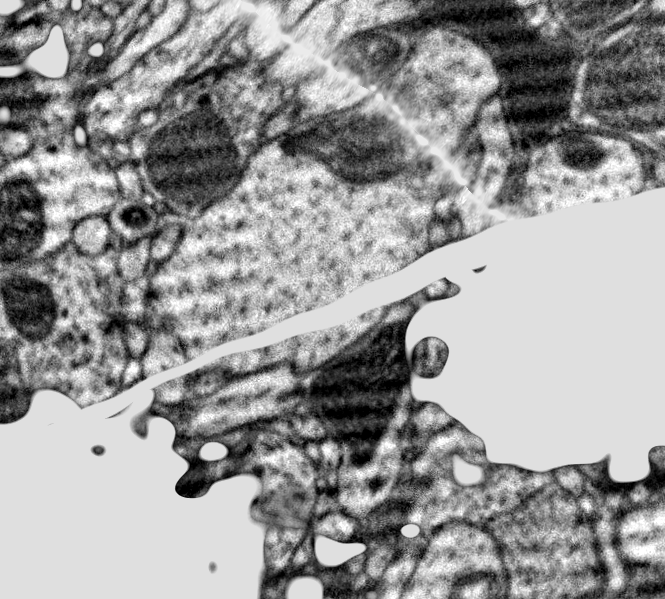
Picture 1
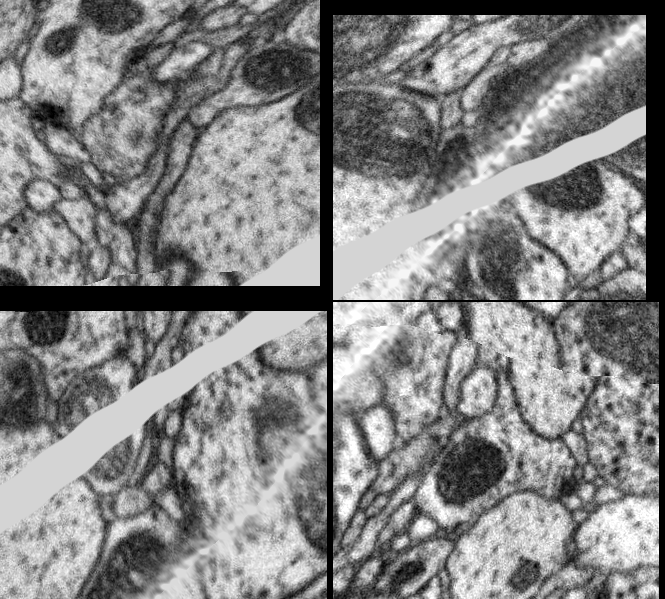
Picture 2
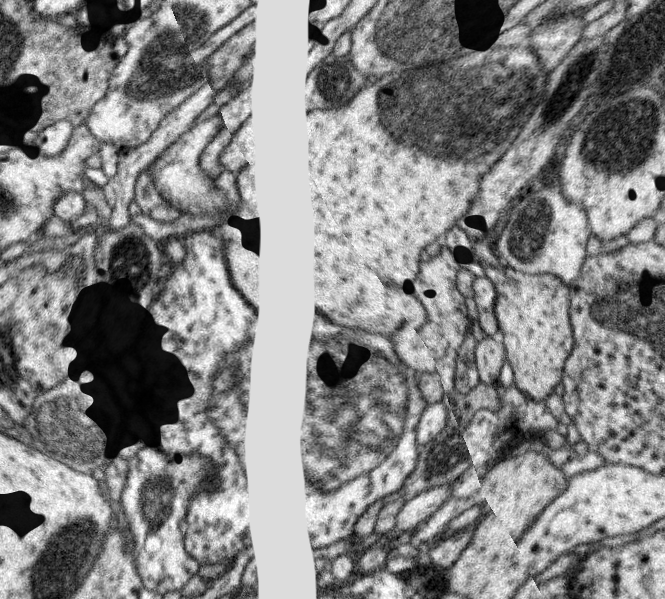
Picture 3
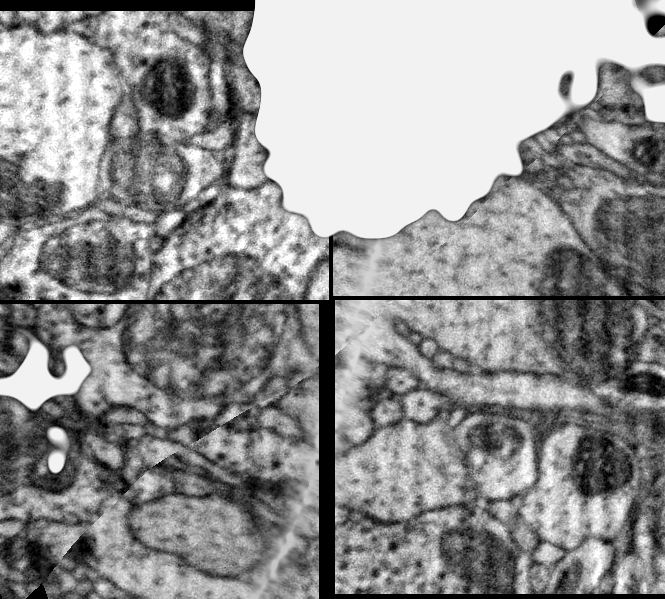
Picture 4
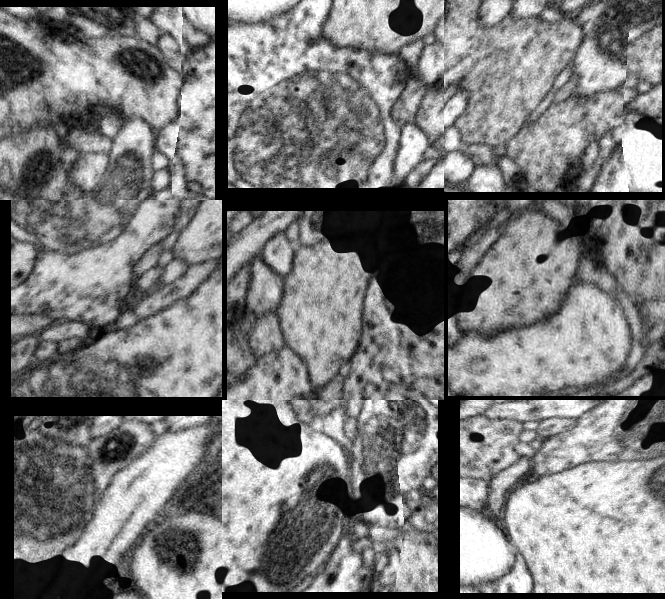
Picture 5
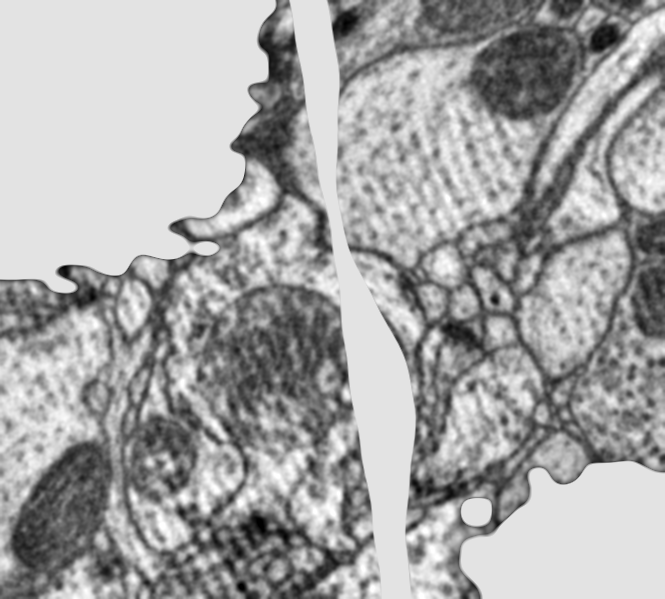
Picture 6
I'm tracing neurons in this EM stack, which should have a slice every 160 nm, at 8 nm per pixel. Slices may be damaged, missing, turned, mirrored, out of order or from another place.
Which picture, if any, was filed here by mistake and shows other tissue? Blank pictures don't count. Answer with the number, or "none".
none

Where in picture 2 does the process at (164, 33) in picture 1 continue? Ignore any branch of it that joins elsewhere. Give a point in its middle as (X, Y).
(4, 83)

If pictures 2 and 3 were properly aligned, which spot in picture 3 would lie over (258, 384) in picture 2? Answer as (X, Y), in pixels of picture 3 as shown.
(239, 358)

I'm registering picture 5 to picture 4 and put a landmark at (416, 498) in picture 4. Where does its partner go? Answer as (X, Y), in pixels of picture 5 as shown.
(340, 315)

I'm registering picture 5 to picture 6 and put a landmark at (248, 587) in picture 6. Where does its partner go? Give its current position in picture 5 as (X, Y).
(20, 361)

